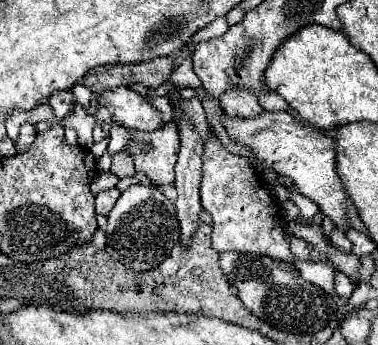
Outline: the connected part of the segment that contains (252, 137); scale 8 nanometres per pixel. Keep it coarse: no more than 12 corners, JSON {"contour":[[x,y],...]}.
{"contour":[[288,112],[222,124],[232,142],[292,178],[336,228],[352,202],[336,142]]}

